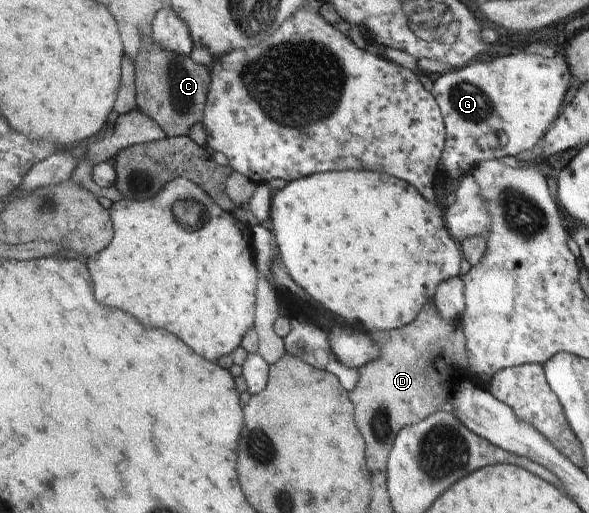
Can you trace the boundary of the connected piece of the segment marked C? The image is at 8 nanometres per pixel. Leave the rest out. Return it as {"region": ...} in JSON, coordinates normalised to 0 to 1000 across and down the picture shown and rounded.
{"region":[[[258,68],[243,74],[229,125],[233,212],[277,242],[287,269],[317,265],[331,240],[343,240],[360,164],[357,129],[334,125],[323,109],[277,96]]]}

